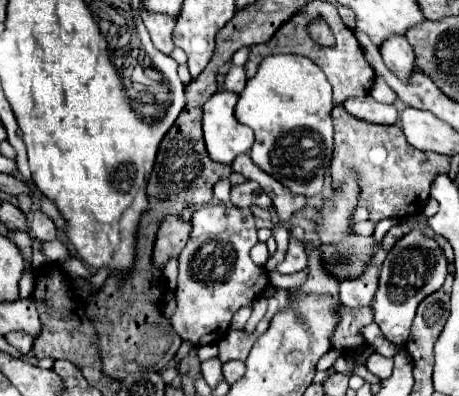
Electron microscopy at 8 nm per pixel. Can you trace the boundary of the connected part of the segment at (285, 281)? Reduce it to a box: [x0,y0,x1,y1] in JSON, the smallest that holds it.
[269,270,307,288]

